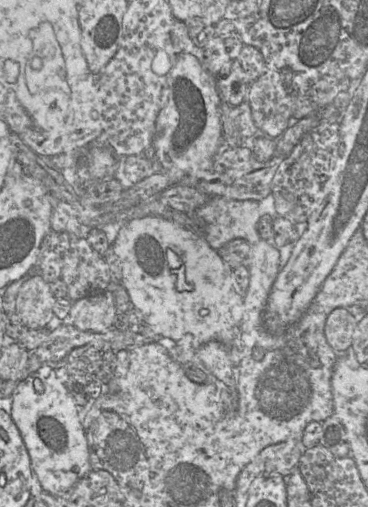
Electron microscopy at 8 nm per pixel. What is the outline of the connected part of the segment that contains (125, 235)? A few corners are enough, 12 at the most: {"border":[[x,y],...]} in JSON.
{"border":[[169,219],[126,222],[121,286],[160,339],[229,346],[234,270]]}

